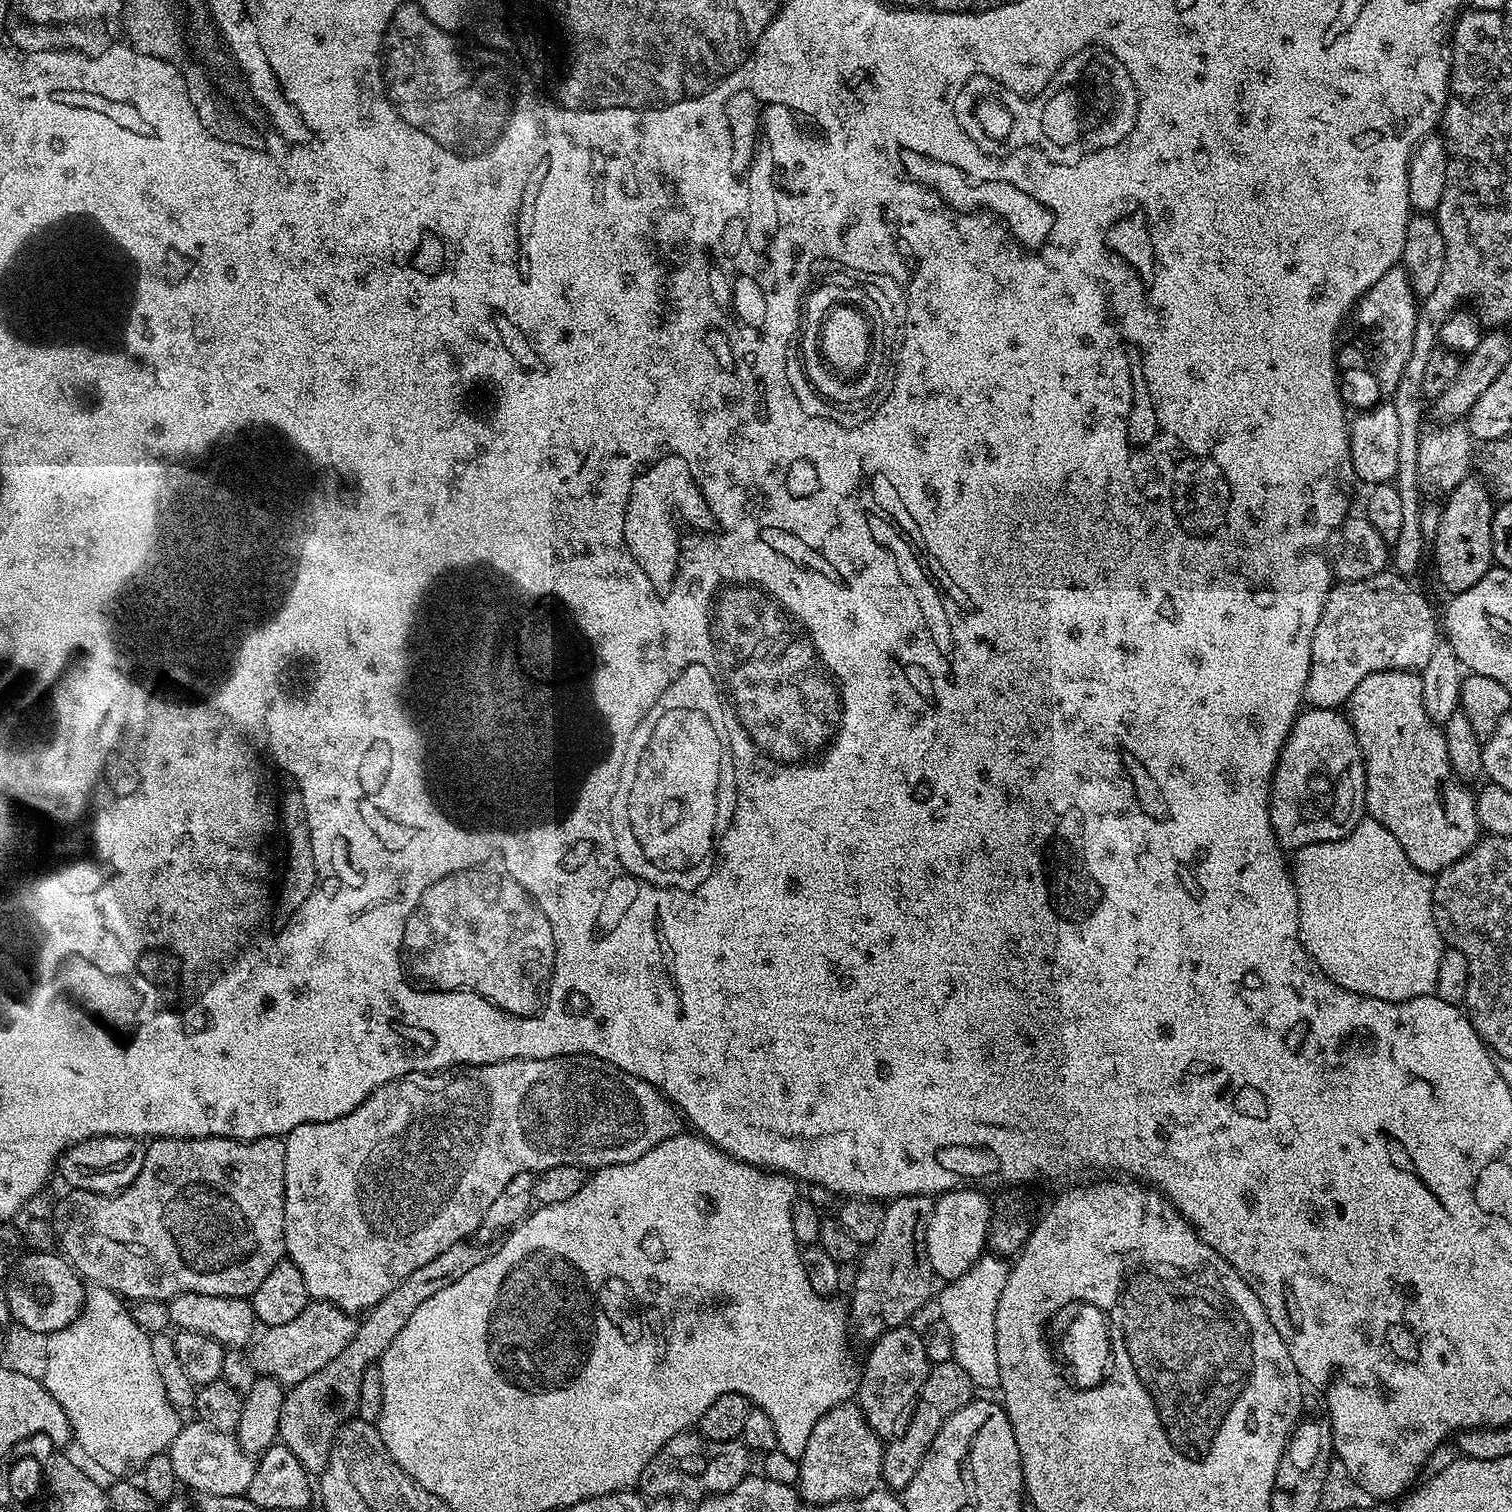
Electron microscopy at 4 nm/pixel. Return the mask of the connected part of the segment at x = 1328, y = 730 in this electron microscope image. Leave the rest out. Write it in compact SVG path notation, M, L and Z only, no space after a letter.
M1305 707L1293 722L1292 729L1284 740L1276 768L1272 771L1268 813L1281 849L1299 850L1311 844L1346 838L1346 834L1350 834L1354 826L1358 826L1358 822L1365 819L1365 790L1364 759L1347 715L1334 708Z

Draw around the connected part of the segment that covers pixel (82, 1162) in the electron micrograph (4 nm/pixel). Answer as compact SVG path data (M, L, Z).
M91 1136L73 1144L58 1160L58 1176L65 1180L69 1189L81 1188L87 1192L111 1194L128 1188L138 1178L144 1161L146 1144L134 1136Z

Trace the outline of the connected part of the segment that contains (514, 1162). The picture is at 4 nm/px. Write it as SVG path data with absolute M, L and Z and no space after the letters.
M555 1056L541 1060L526 1058L525 1060L503 1060L493 1064L460 1066L455 1070L441 1070L439 1072L410 1072L406 1076L399 1076L397 1080L391 1080L389 1084L383 1084L381 1088L376 1088L357 1108L350 1110L350 1114L346 1114L342 1118L334 1118L330 1122L314 1122L313 1124L294 1126L288 1132L284 1140L284 1250L287 1259L292 1260L294 1266L298 1266L298 1270L302 1270L302 1279L306 1281L306 1290L313 1301L333 1304L334 1307L340 1308L344 1312L367 1313L378 1302L382 1302L382 1298L386 1298L386 1294L390 1294L390 1290L394 1290L407 1276L414 1274L414 1270L418 1270L420 1266L426 1266L426 1262L434 1262L434 1258L438 1258L438 1254L442 1254L444 1250L450 1250L450 1246L467 1241L483 1222L483 1216L490 1208L491 1203L498 1198L498 1194L504 1193L507 1183L516 1175L523 1172L539 1174L545 1172L550 1166L578 1166L585 1170L595 1170L604 1168L608 1164L634 1162L634 1158L642 1158L642 1154L646 1154L646 1150L658 1146L662 1141L669 1140L672 1136L681 1135L680 1120L682 1124L682 1116L676 1105L660 1089L597 1056Z

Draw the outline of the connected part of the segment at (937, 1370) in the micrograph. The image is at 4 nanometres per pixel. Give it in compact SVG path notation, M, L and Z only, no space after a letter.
M947 1360L929 1367L928 1377L926 1382L922 1382L920 1397L916 1399L912 1411L910 1426L906 1426L906 1430L900 1436L884 1444L880 1479L893 1493L903 1493L904 1489L910 1486L910 1482L914 1482L914 1474L918 1474L922 1458L926 1458L934 1438L938 1438L938 1430L942 1430L944 1423L973 1398L974 1385L970 1374L966 1374L966 1370L962 1370L962 1366L958 1366L955 1360Z

